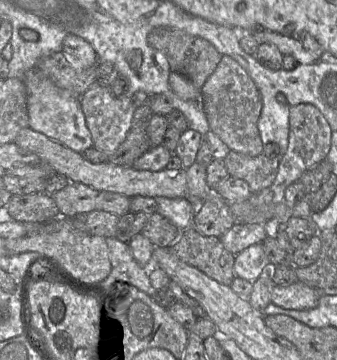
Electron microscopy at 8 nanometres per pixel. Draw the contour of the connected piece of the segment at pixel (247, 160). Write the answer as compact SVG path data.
M230 150L224 163L230 177L244 180L252 194L256 194L272 185L280 159L280 156L269 158L264 154L249 157Z

